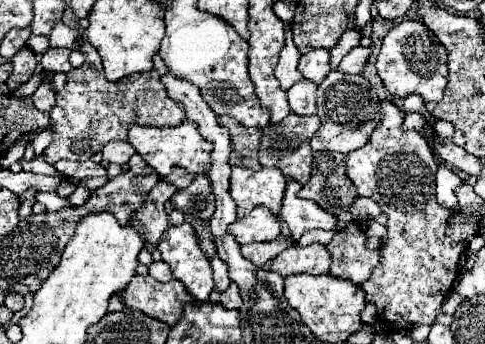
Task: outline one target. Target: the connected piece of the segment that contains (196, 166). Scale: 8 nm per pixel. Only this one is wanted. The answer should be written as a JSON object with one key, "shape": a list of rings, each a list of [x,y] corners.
{"shape":[[[183,121],[177,127],[143,127],[143,125],[133,125],[129,129],[129,143],[137,149],[137,153],[143,157],[143,161],[153,167],[159,175],[169,175],[173,167],[183,167],[187,173],[201,175],[207,173],[211,167],[211,151],[213,145],[205,141],[191,121]]]}

